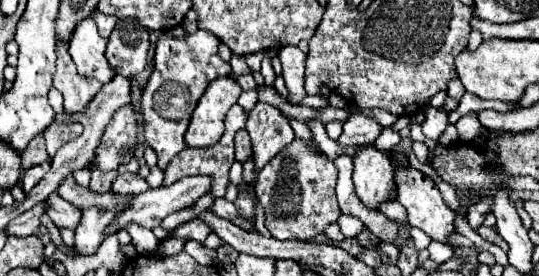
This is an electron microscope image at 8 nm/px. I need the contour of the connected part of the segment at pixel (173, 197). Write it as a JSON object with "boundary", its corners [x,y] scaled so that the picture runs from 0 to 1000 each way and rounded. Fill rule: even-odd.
{"boundary":[[[362,634],[362,641],[343,641],[343,649],[336,649],[336,656],[325,656],[321,670],[314,670],[314,678],[306,678],[306,670],[299,670],[299,678],[288,678],[288,685],[273,685],[269,699],[262,699],[262,707],[254,707],[250,721],[247,721],[247,743],[232,764],[232,772],[224,772],[221,786],[217,786],[217,801],[210,801],[199,830],[195,830],[195,844],[202,851],[202,844],[217,844],[221,830],[228,830],[236,808],[258,808],[258,815],[265,815],[265,822],[273,822],[273,830],[284,830],[284,822],[295,822],[295,808],[314,779],[314,772],[321,772],[321,764],[332,764],[332,757],[343,757],[343,750],[358,750],[362,736],[365,736],[365,721],[369,714],[377,714],[380,699],[388,692],[388,641],[380,641],[380,634]]]}

